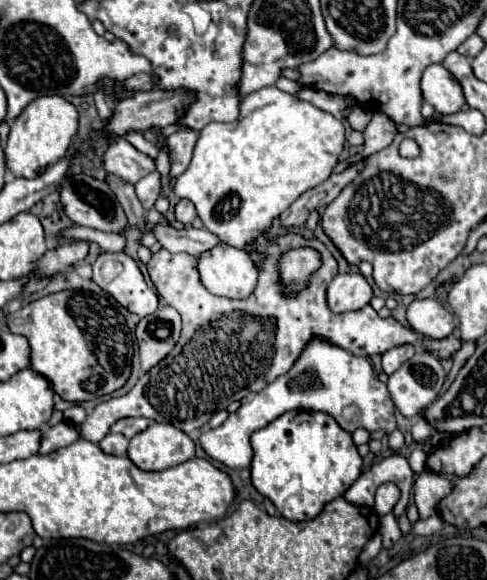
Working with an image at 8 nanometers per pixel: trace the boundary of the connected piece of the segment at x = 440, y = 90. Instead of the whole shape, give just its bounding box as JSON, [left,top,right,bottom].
[421,65,465,115]

